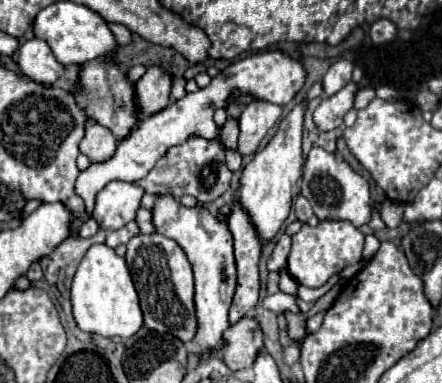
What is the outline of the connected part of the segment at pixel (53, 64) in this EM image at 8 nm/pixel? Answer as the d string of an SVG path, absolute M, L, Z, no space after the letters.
M29 39L17 51L17 65L31 81L51 85L63 75L63 65L53 57L43 39Z

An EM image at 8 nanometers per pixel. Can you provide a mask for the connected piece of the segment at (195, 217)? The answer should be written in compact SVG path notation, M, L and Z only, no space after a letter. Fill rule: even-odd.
M159 195L153 209L153 225L155 231L177 241L177 245L185 251L195 281L199 283L199 291L195 291L195 305L197 305L197 321L199 329L193 339L201 347L199 357L203 357L213 347L223 345L223 331L229 327L227 311L231 307L231 299L237 285L237 271L233 259L233 237L225 221L219 221L211 215L205 207L183 207L173 195Z

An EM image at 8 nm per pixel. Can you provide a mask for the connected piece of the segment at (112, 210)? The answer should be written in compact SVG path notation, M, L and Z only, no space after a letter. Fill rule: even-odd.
M123 181L107 183L97 193L91 215L101 229L111 229L111 231L121 229L135 219L143 193L145 191L133 183L123 183Z

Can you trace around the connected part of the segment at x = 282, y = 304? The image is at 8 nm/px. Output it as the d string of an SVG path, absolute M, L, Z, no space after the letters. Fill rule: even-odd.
M275 293L275 295L267 295L263 299L263 307L269 309L269 311L275 311L275 313L283 313L283 311L293 311L297 313L297 299L293 295L287 295L287 293Z

